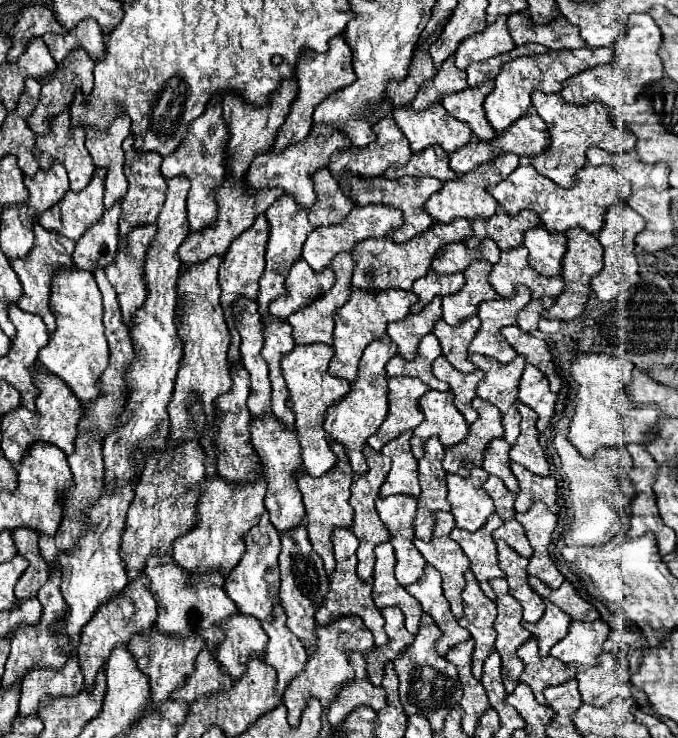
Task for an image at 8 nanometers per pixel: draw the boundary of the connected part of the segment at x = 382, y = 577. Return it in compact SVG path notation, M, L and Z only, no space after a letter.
M380 544L374 550L376 554L376 564L374 564L374 602L378 608L388 608L388 606L396 606L402 610L404 618L406 618L406 630L410 634L416 634L420 628L420 616L422 616L422 608L420 604L398 584L398 580L394 578L394 550L392 544Z

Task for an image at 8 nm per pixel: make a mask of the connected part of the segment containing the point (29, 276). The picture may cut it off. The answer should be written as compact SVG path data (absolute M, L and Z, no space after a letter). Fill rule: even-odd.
M38 222L34 224L34 232L36 232L36 242L34 242L34 248L30 250L30 254L24 258L24 260L12 260L12 268L14 272L18 274L20 282L22 282L22 288L24 288L24 294L22 298L18 300L18 308L24 310L24 312L30 312L30 314L38 314L48 332L52 334L54 328L56 328L56 320L54 320L54 314L50 312L48 308L48 296L50 296L50 288L52 288L52 280L56 276L56 270L58 268L72 268L72 252L74 252L74 242L68 240L66 236L58 234L58 232L50 232L50 230L44 230Z

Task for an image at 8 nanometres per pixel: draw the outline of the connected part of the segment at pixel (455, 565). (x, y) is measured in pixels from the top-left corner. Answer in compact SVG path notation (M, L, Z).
M438 512L432 540L422 542L416 538L414 546L420 550L424 560L442 574L444 596L450 602L452 614L460 620L464 614L460 594L466 584L464 574L466 574L466 570L470 570L470 564L468 564L470 560L466 558L462 548L458 548L458 544L450 538L450 532L454 528L456 528L454 516L450 512Z

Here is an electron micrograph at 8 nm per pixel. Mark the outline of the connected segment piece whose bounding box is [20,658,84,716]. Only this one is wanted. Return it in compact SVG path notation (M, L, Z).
M70 658L62 670L32 670L22 680L22 696L20 696L20 716L32 716L38 712L42 700L46 696L76 696L84 686L82 672L78 668L78 660Z

